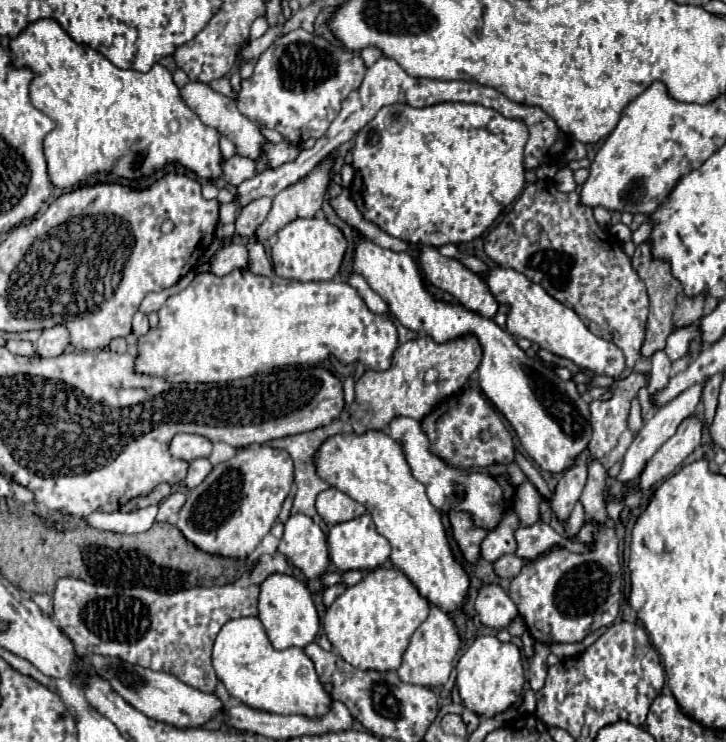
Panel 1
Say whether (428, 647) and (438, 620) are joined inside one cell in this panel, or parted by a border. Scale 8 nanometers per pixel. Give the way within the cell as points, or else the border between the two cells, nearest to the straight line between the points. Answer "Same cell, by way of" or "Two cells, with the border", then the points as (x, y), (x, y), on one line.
Same cell, by way of (431, 629)

